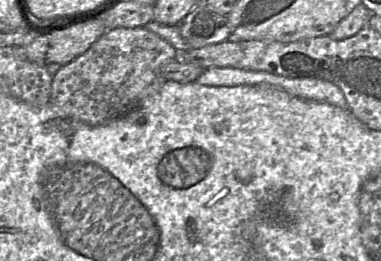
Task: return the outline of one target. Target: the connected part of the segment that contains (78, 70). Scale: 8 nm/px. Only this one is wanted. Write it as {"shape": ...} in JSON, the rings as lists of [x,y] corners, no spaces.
{"shape":[[[145,27],[108,29],[89,47],[85,53],[78,56],[68,64],[62,65],[60,69],[55,73],[52,78],[49,102],[58,112],[63,113],[69,118],[80,121],[89,126],[103,125],[126,115],[131,110],[136,108],[144,99],[155,94],[164,84],[164,82],[167,81],[167,79],[162,76],[162,67],[165,64],[175,60],[175,58],[176,49],[169,42],[161,38],[156,33],[146,29]]]}

